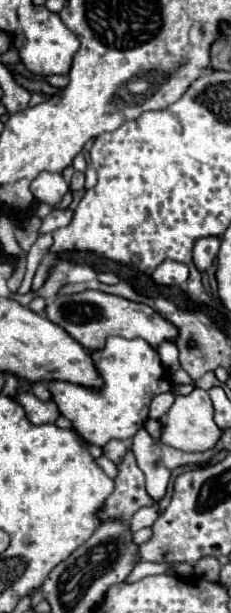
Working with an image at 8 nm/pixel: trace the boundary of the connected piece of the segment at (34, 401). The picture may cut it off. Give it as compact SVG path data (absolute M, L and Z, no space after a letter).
M24 391L24 393L16 395L16 401L24 407L28 421L32 421L34 425L54 423L58 419L58 415L60 415L54 401L40 401L30 391Z

